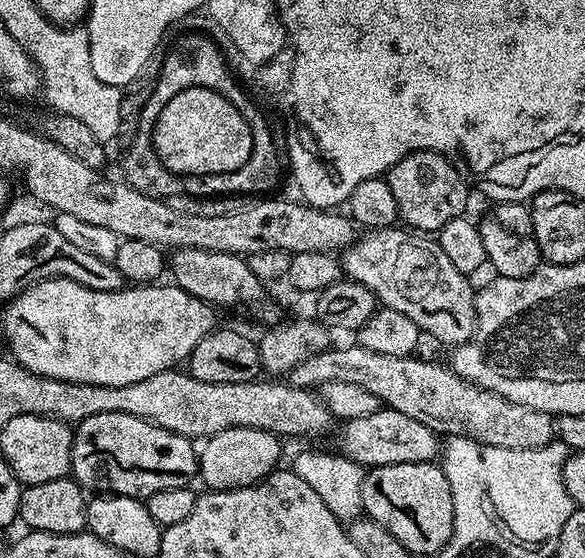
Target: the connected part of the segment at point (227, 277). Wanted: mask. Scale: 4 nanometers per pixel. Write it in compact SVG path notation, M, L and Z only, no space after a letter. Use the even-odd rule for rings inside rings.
M205 249L172 250L169 255L169 275L172 275L174 286L185 289L202 303L210 303L216 309L222 307L252 307L263 325L274 325L280 322L279 307L263 299L265 284L249 269L246 258L233 253L217 253Z

